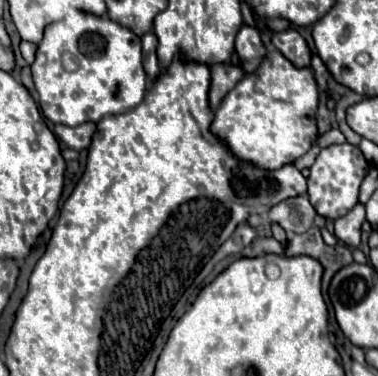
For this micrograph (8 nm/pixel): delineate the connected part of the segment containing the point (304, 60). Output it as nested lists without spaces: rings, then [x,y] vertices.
[[[285,29],[285,31],[281,31],[281,33],[275,33],[271,41],[273,41],[273,45],[275,45],[289,61],[293,61],[297,67],[309,65],[309,61],[311,61],[309,47],[307,47],[305,39],[303,39],[295,29]]]

